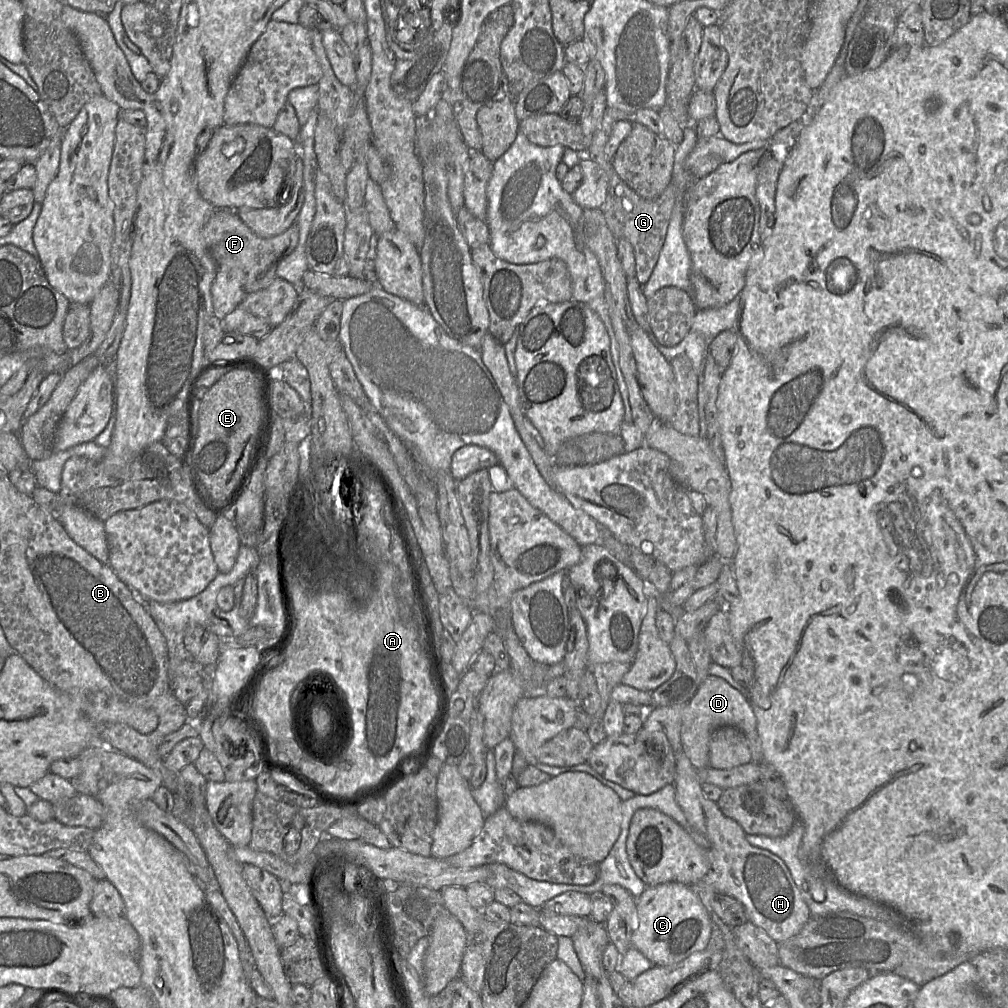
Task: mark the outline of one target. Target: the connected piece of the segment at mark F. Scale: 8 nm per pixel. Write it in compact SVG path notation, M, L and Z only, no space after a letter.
M220 209L215 211L204 226L203 236L218 269L237 267L244 272L245 293L248 295L265 289L277 278L277 266L296 248L299 230L296 224L293 224L277 236L262 238L241 220L237 210Z

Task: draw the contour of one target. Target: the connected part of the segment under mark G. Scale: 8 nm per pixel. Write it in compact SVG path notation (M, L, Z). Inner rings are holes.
M607 107L601 125L594 134L592 143L588 147L585 156L597 163L607 176L606 200L600 209L605 217L607 226L616 239L623 238L631 243L635 257L635 277L641 285L644 285L653 272L666 239L672 209L676 201L676 187L670 183L656 199L644 199L619 177L612 165L612 161L607 159L604 148L614 123L620 119L628 119L629 116L619 114L618 111Z

